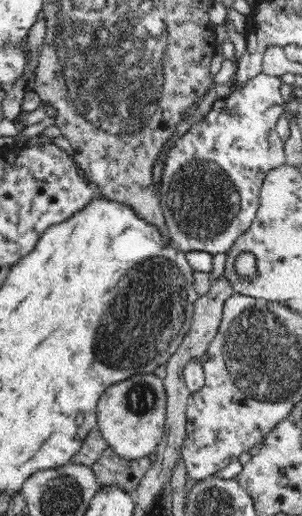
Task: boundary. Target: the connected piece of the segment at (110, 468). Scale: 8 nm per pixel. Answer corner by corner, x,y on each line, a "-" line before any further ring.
107,447
91,469
99,488
116,483
127,491
135,492
139,482
150,469
150,460
147,456
135,460
123,459

